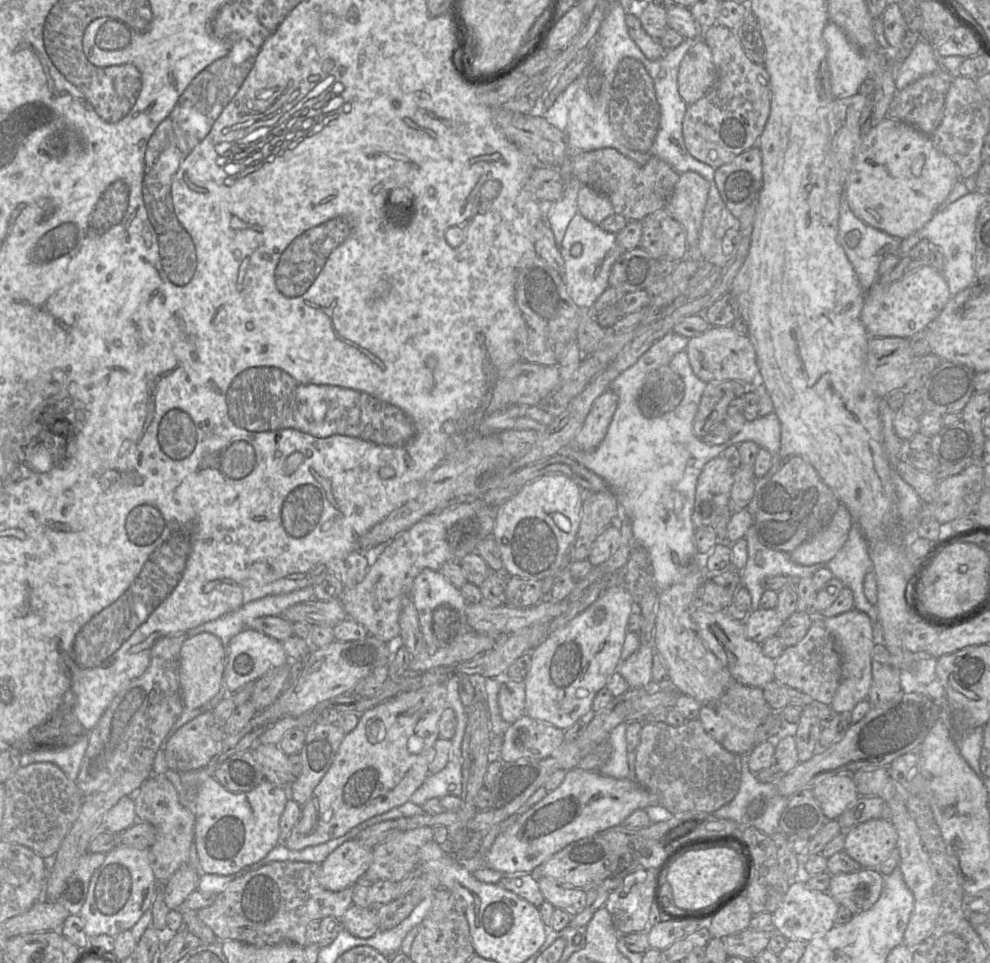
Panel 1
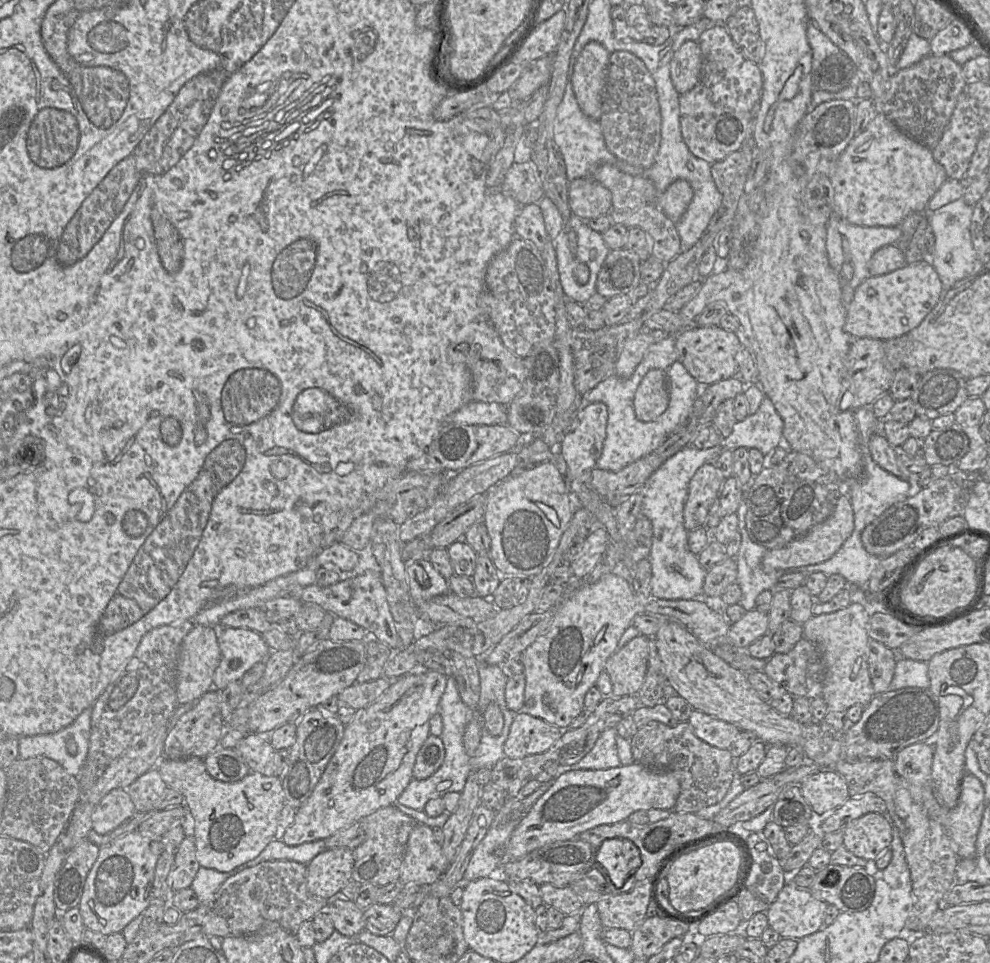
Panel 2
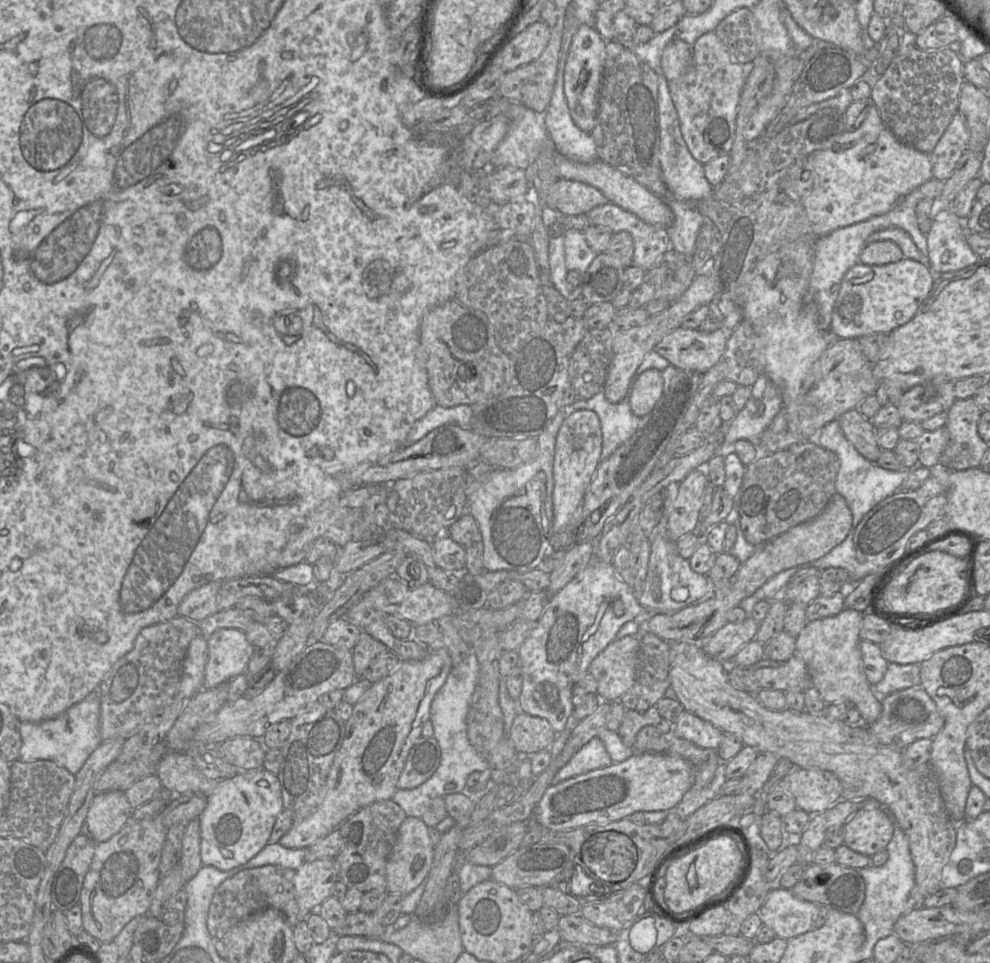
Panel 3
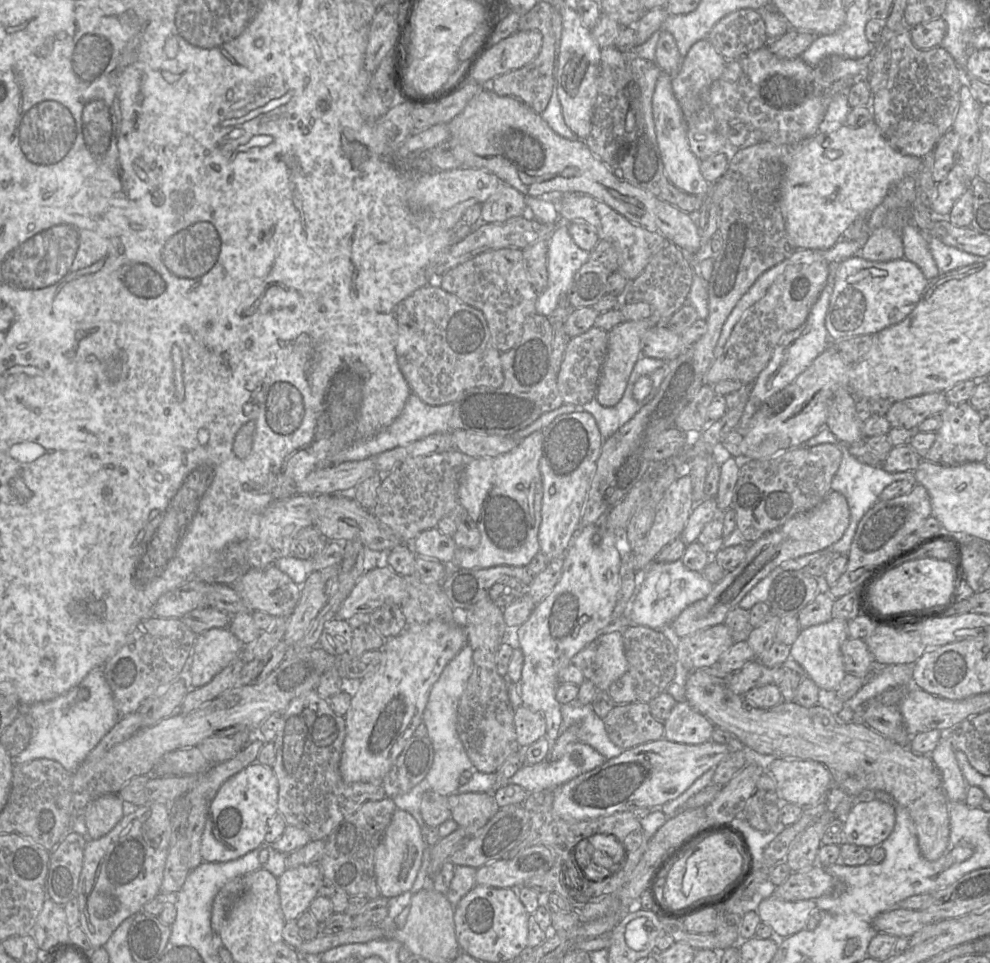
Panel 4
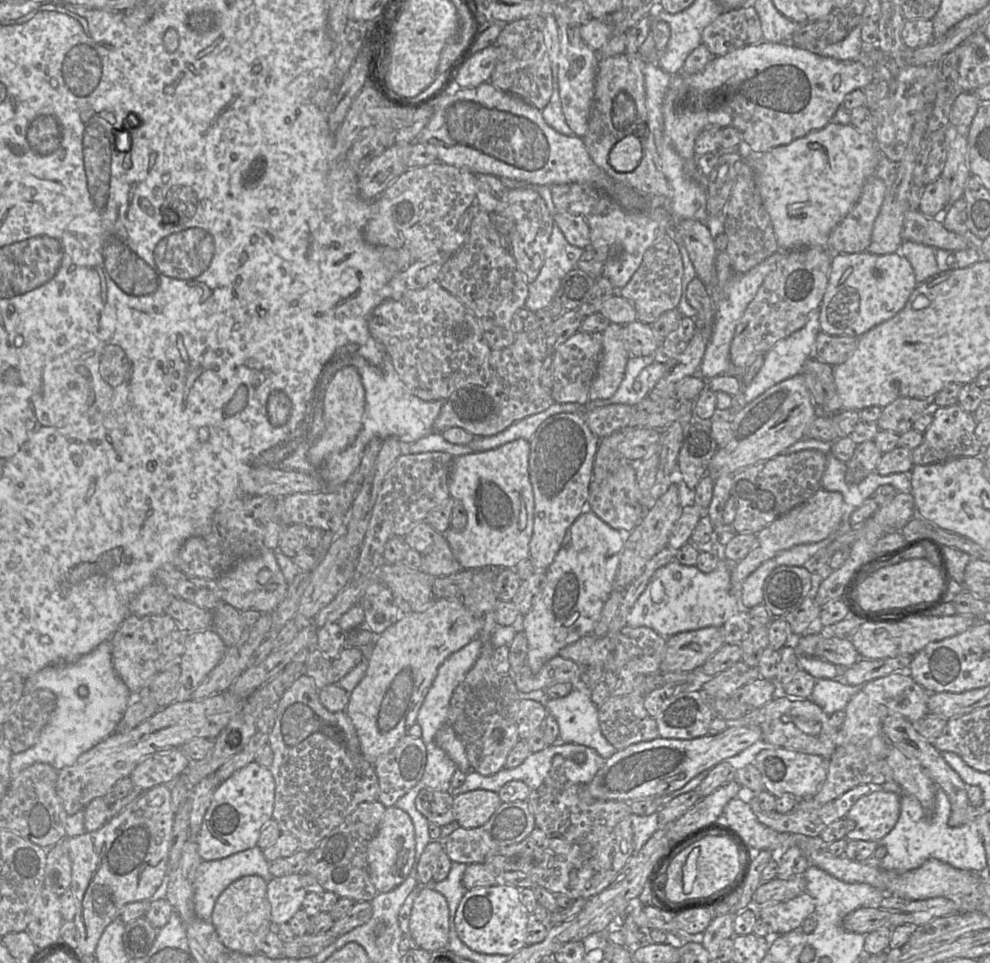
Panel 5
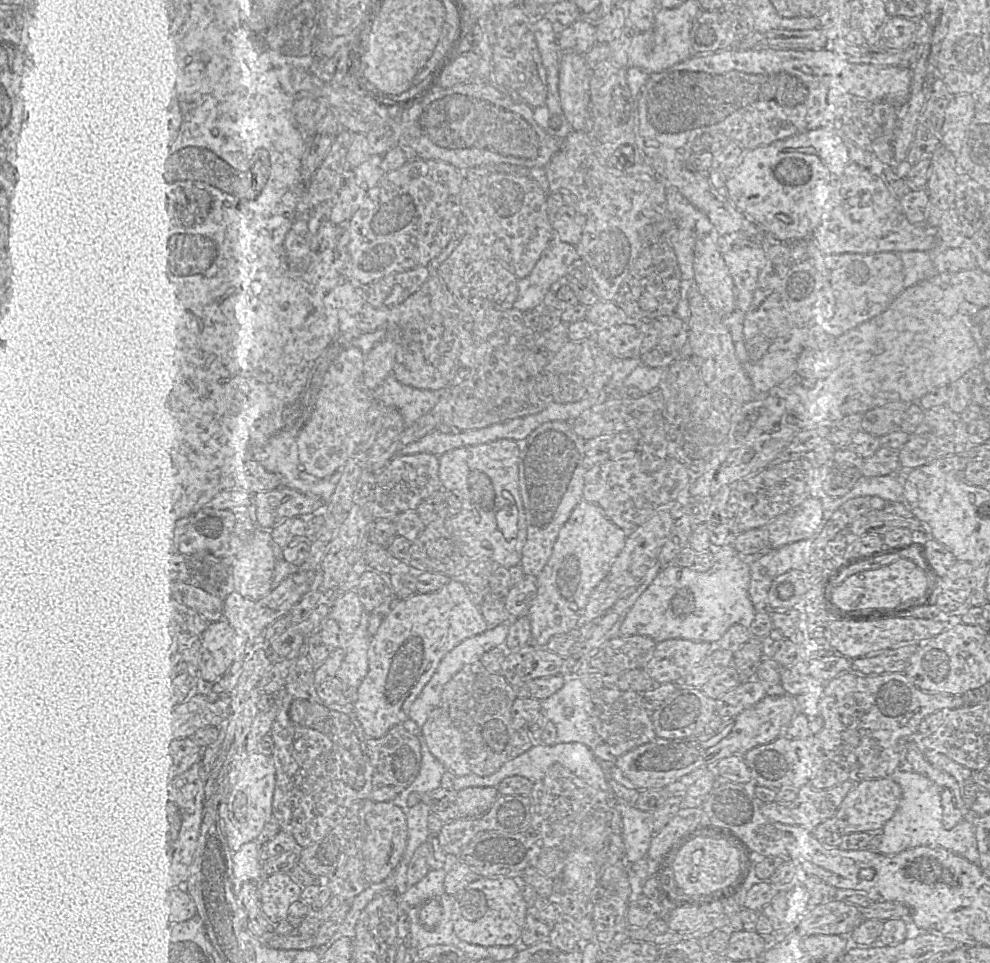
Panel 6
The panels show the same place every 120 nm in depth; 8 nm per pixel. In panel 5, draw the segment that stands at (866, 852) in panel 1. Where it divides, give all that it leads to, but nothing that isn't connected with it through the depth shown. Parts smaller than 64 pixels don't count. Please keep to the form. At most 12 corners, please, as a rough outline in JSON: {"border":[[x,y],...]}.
{"border":[[872,790],[848,811],[846,839],[879,842],[901,798]]}

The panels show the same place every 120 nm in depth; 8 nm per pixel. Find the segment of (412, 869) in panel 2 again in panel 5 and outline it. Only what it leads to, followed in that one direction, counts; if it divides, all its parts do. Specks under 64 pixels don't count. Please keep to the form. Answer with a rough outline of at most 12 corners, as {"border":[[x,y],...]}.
{"border":[[383,814],[368,845],[372,884],[386,893],[408,877],[415,859],[410,816]]}

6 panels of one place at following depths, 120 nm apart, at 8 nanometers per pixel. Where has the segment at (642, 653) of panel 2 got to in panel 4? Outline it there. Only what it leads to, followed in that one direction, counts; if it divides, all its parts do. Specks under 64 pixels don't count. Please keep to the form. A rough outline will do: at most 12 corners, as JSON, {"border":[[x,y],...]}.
{"border":[[605,632],[571,663],[607,691],[628,669],[622,632]]}

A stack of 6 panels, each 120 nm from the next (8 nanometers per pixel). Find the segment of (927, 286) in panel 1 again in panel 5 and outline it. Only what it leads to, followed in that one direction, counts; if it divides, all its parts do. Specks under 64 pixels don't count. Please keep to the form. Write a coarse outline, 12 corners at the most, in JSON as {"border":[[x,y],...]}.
{"border":[[900,253],[834,254],[821,331],[860,337],[917,285]]}

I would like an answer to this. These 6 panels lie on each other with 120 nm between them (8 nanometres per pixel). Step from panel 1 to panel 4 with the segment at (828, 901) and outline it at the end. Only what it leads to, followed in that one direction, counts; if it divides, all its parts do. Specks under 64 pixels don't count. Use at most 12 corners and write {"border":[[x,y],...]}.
{"border":[[760,899],[757,913],[783,940],[805,930],[815,900]]}

